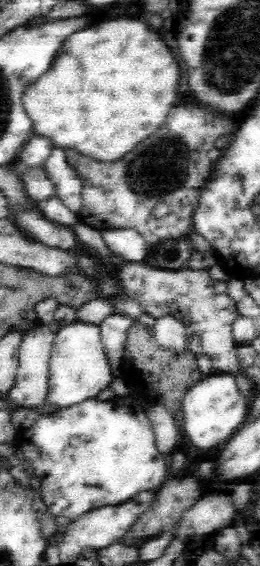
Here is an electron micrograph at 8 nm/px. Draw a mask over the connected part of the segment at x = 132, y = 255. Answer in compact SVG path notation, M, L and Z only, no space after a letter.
M114 228L100 231L110 250L124 262L145 262L148 258L148 248L144 245L145 238L133 228Z

